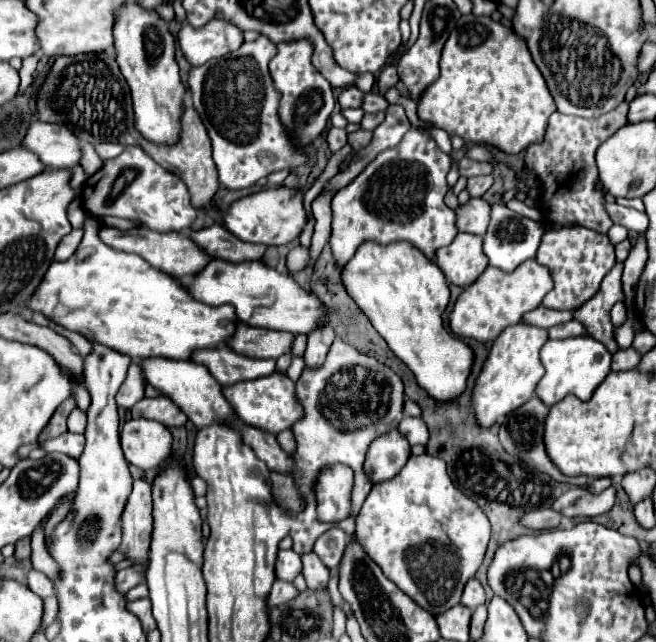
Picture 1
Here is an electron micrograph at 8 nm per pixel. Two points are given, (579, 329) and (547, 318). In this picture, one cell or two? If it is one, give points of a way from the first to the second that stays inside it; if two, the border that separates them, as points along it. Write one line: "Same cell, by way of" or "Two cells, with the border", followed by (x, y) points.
Two cells, with the border (548, 329), (552, 328), (553, 326), (556, 326), (557, 324), (564, 324), (565, 322), (570, 322), (572, 319), (574, 319)

